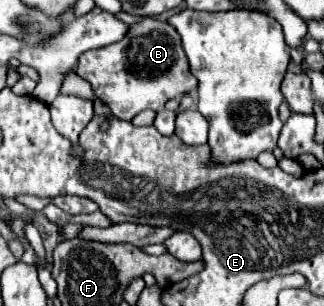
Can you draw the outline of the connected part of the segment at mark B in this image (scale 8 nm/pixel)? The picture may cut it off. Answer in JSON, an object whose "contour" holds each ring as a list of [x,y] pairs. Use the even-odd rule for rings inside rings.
{"contour":[[[142,18],[140,22],[132,24],[126,32],[126,36],[110,46],[98,48],[98,50],[88,50],[80,56],[80,66],[78,66],[78,76],[90,82],[94,94],[110,106],[112,114],[120,120],[132,120],[138,112],[142,110],[154,110],[158,112],[170,98],[190,94],[196,90],[198,80],[190,74],[188,68],[188,58],[182,50],[182,42],[178,32],[166,22],[166,20],[156,20],[156,18]]]}

